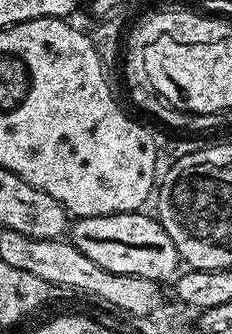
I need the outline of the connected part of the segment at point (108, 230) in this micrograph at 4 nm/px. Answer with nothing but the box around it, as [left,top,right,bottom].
[69,212,181,284]

